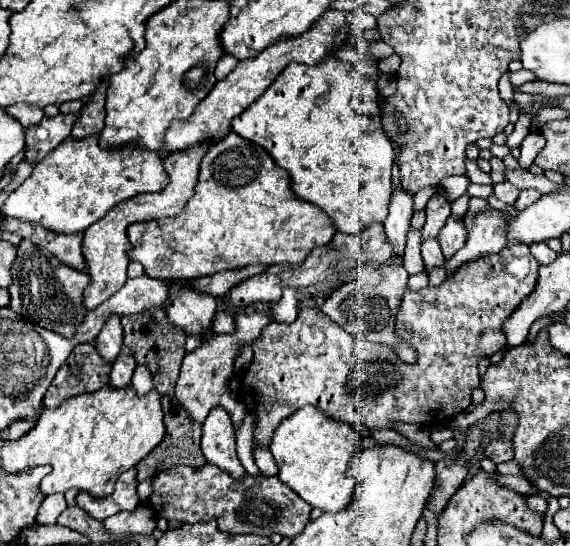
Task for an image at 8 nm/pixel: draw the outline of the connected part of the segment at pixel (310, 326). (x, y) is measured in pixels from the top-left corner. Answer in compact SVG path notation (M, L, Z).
M520 243L506 247L496 255L484 255L474 263L464 263L438 289L408 289L396 315L396 335L416 349L416 363L404 363L392 347L382 347L378 343L368 343L350 335L312 307L304 307L294 323L270 323L264 327L262 337L252 343L254 359L240 385L240 397L244 399L246 407L250 407L252 415L256 415L254 443L258 447L268 447L274 429L304 405L318 407L334 421L348 425L362 423L368 429L392 429L396 423L416 423L424 429L448 427L458 413L470 407L472 389L480 387L478 361L494 355L506 345L506 335L502 331L504 319L508 319L520 301L536 289L538 269L540 263L532 257L530 247Z

